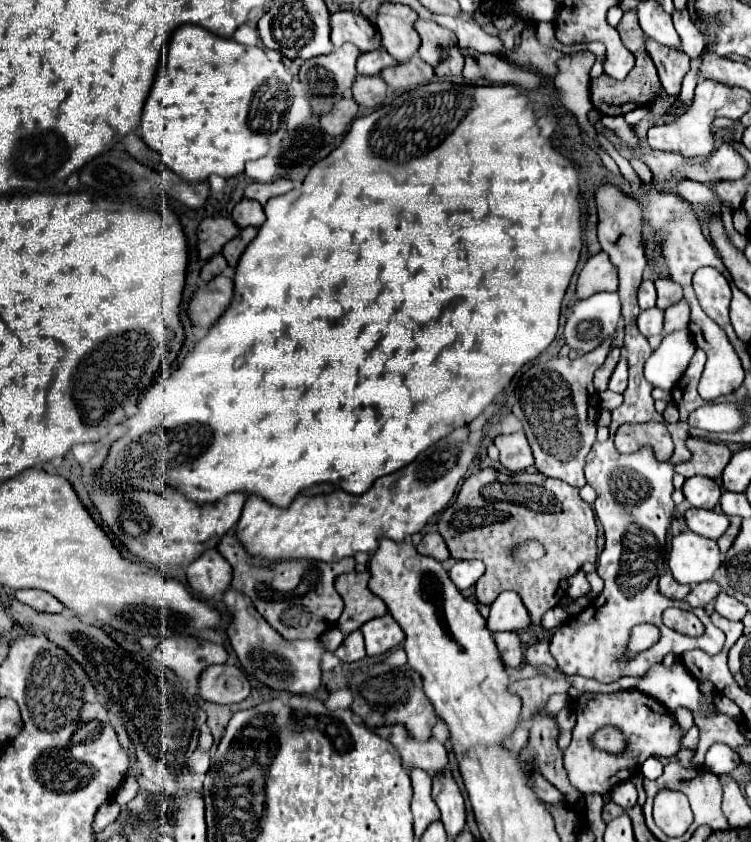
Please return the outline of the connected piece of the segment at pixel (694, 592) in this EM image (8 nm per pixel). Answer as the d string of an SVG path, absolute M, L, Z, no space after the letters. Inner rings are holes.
M707 581L707 583L699 583L691 589L691 593L687 595L687 603L691 607L707 607L709 603L715 601L715 597L719 595L721 587L715 581Z

